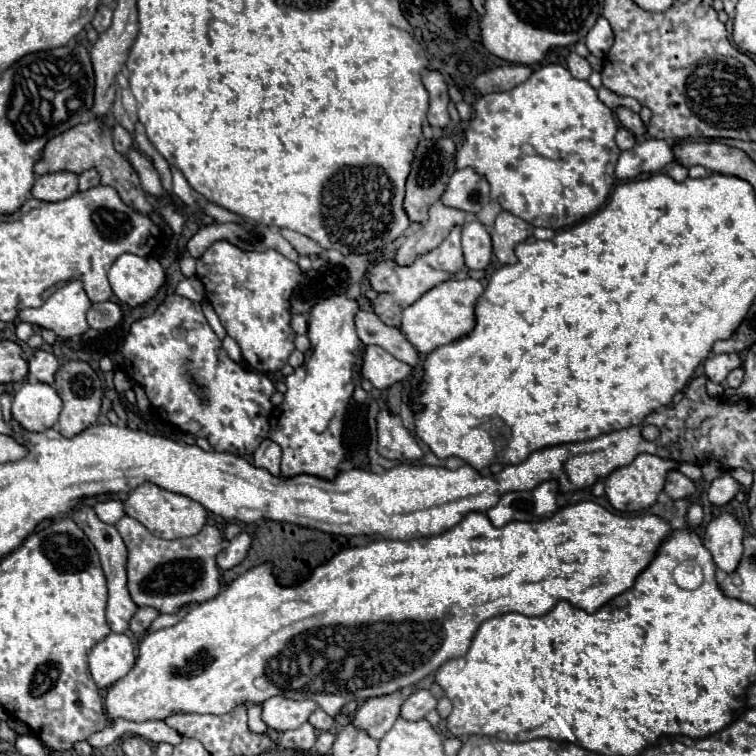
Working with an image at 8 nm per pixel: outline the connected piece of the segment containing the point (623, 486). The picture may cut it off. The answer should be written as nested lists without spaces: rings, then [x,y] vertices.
[[[639,454],[629,466],[617,468],[615,472],[609,474],[605,479],[605,496],[611,502],[611,506],[620,513],[644,511],[651,504],[655,504],[659,492],[663,490],[667,472],[675,466],[677,464],[671,462],[671,460],[663,460],[663,458],[653,456],[653,454]]]

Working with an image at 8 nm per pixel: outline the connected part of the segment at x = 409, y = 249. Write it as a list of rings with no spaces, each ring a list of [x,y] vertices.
[[[441,202],[433,204],[433,208],[429,208],[429,220],[421,226],[419,232],[413,232],[407,236],[405,244],[395,252],[393,262],[399,266],[413,264],[417,256],[423,256],[425,252],[431,252],[433,248],[437,248],[437,244],[445,240],[445,236],[451,232],[455,224],[465,222],[465,216],[467,212],[463,210],[443,206]]]

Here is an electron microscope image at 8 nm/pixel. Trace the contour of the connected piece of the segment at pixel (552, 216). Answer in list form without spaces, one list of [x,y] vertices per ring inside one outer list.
[[[549,64],[549,66],[543,66],[539,70],[535,70],[523,84],[519,84],[517,88],[509,90],[509,92],[497,92],[497,94],[485,94],[481,96],[475,104],[473,104],[473,118],[469,120],[467,128],[465,128],[465,142],[463,146],[457,150],[457,160],[455,160],[455,168],[461,170],[461,168],[473,168],[479,176],[485,176],[489,180],[489,186],[491,186],[491,200],[499,202],[503,210],[523,218],[525,222],[529,222],[531,226],[543,226],[543,228],[551,228],[551,230],[561,230],[565,226],[571,226],[571,224],[577,224],[579,220],[583,220],[585,216],[593,214],[599,206],[605,204],[613,184],[615,184],[615,164],[617,164],[617,158],[621,154],[621,150],[617,148],[615,144],[615,132],[617,132],[617,120],[613,116],[613,110],[607,108],[599,98],[597,98],[597,92],[589,86],[589,82],[585,80],[577,80],[569,74],[567,68],[559,66],[559,64]]]

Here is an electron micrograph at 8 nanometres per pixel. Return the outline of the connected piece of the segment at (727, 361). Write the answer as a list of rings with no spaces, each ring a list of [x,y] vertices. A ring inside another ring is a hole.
[[[719,354],[719,356],[711,356],[707,362],[705,362],[705,374],[709,380],[713,382],[725,382],[727,374],[735,368],[741,366],[741,358],[739,354]]]

